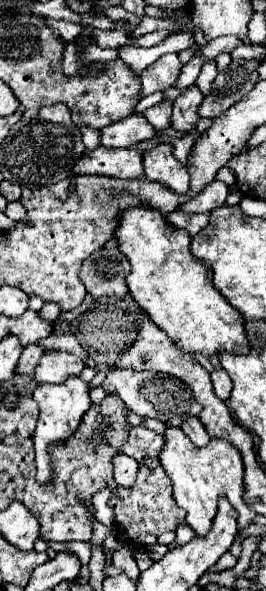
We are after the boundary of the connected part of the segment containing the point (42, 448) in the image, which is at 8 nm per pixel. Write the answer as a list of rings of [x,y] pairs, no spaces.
[[[78,376],[68,378],[62,384],[38,384],[34,390],[34,400],[40,406],[40,418],[38,418],[38,426],[36,426],[36,434],[34,434],[34,450],[36,450],[36,480],[40,484],[48,484],[52,480],[52,458],[48,448],[52,444],[62,444],[66,442],[80,426],[82,416],[88,412],[90,408],[90,392],[84,380],[80,380]]]

